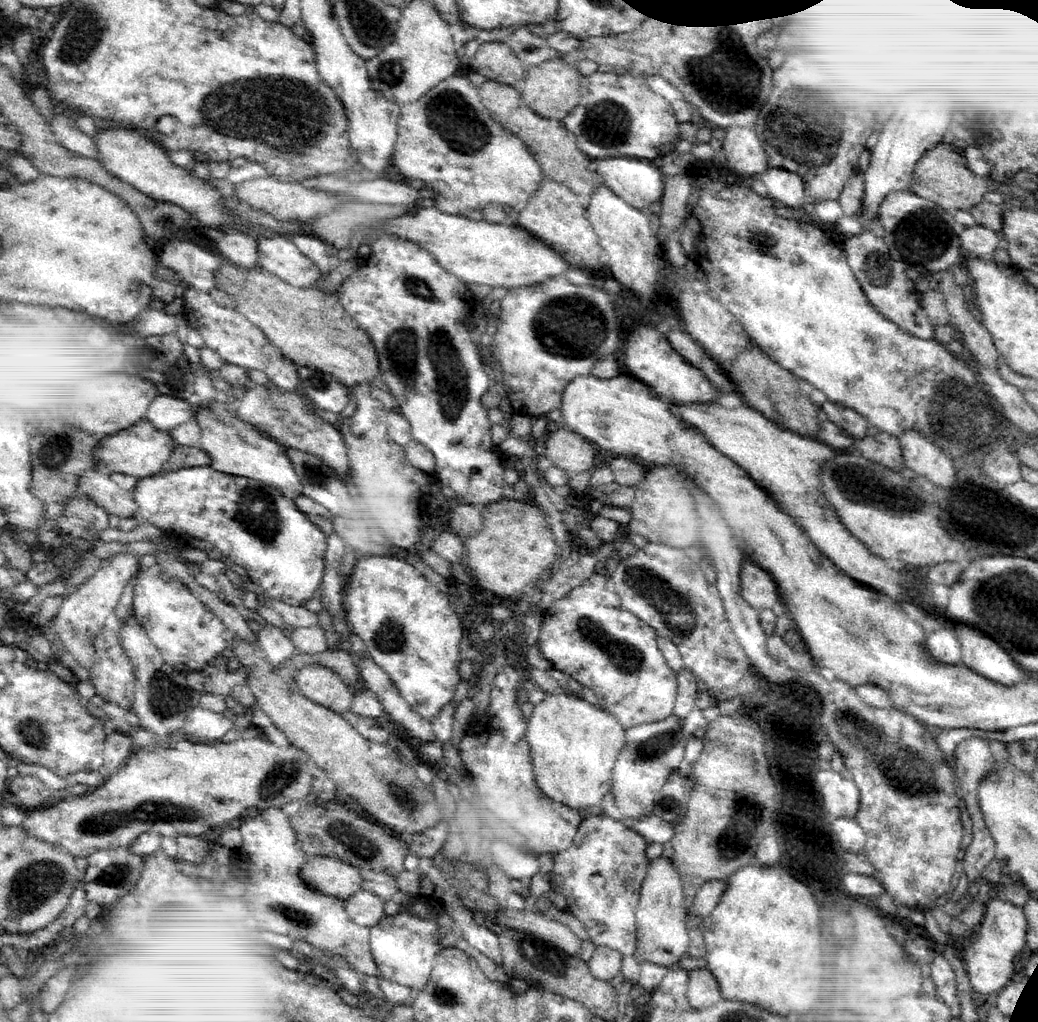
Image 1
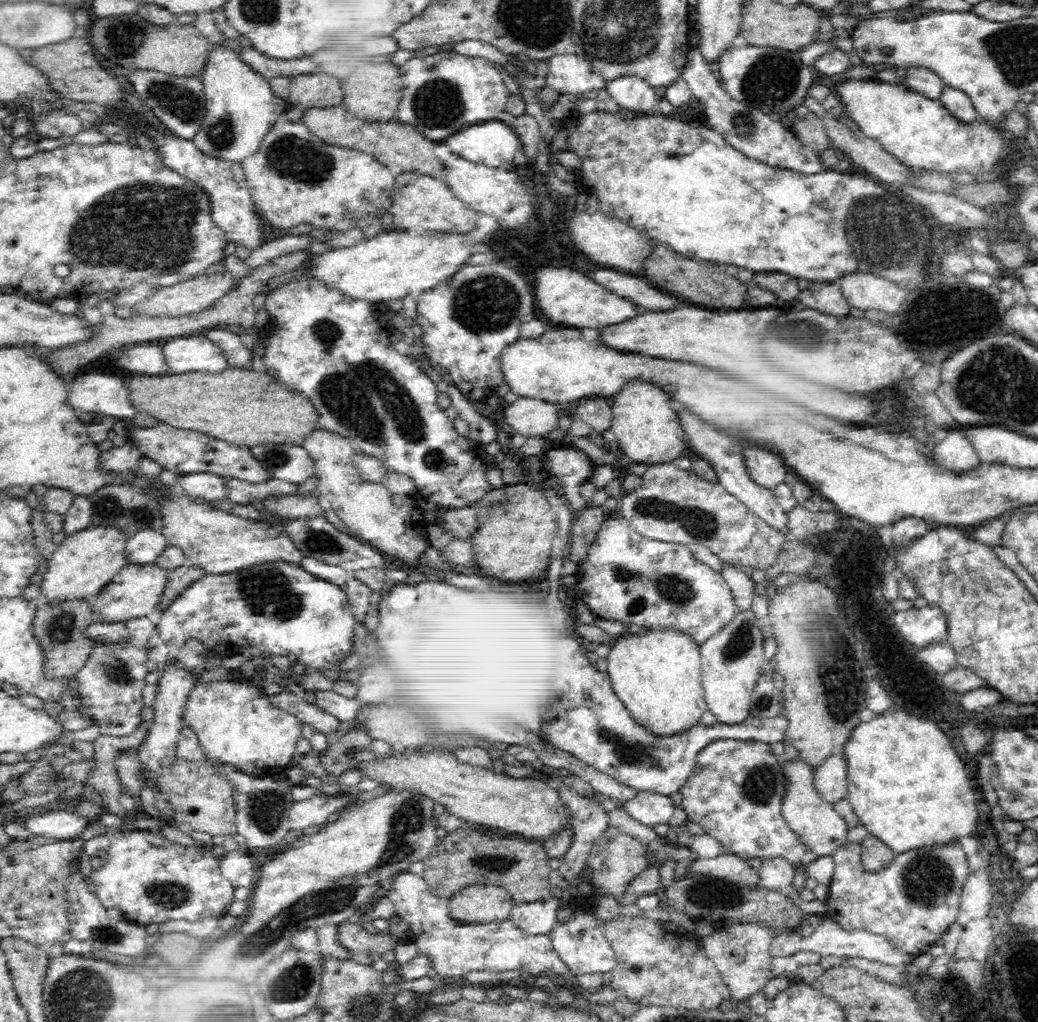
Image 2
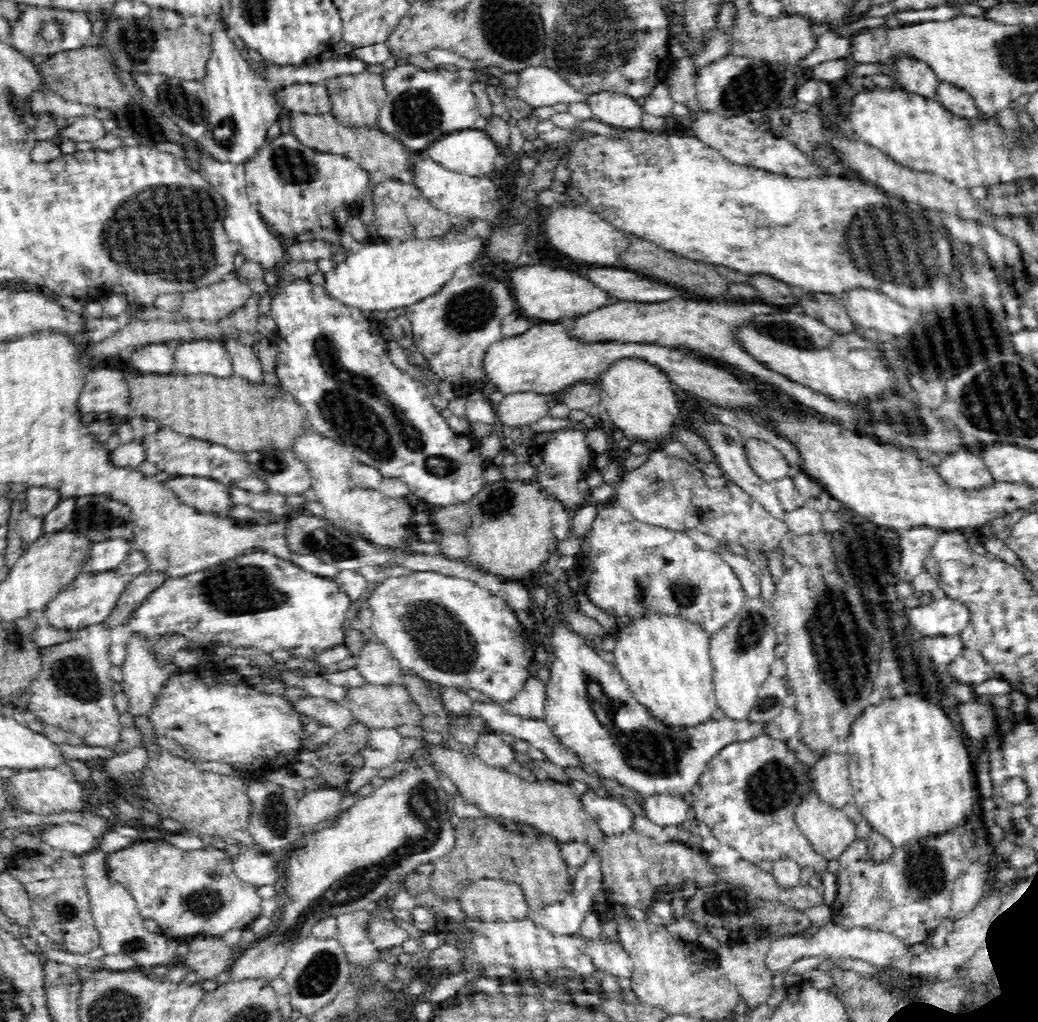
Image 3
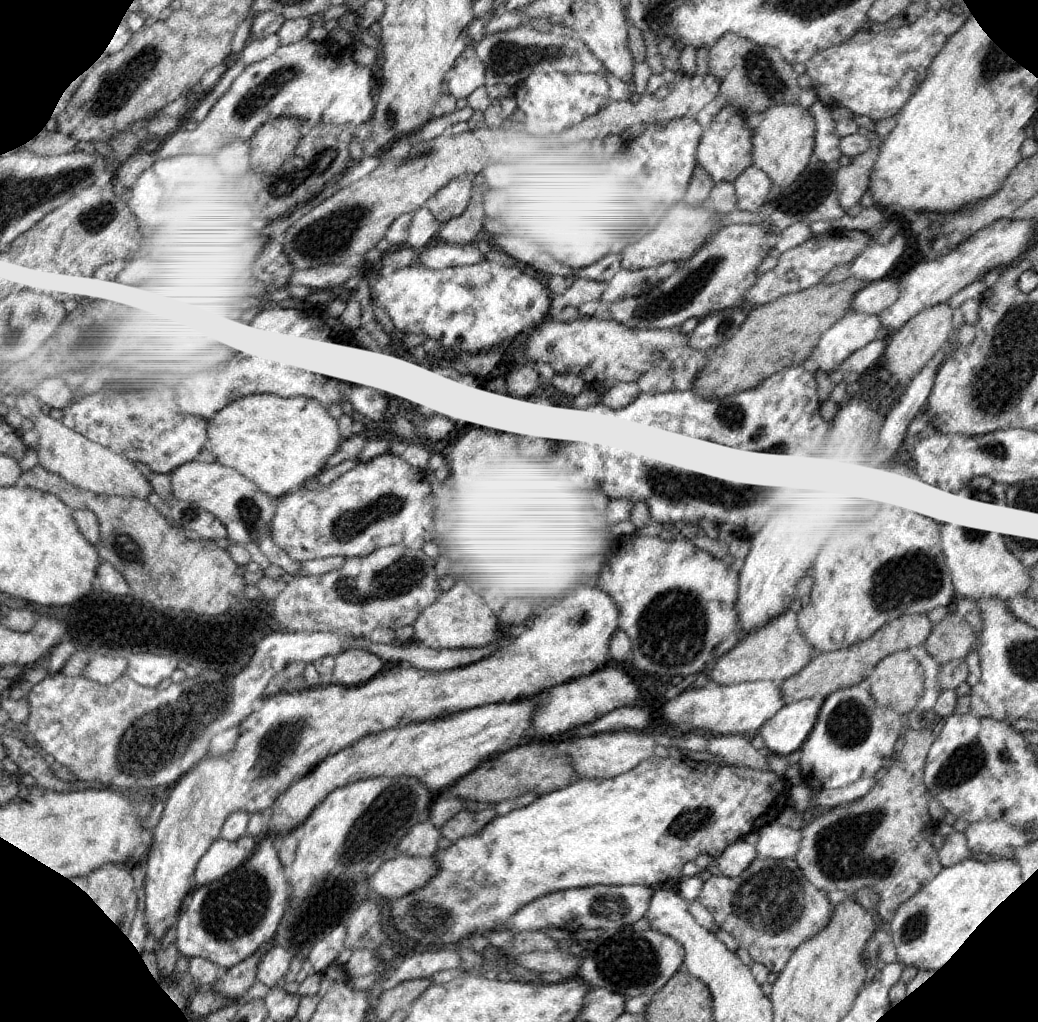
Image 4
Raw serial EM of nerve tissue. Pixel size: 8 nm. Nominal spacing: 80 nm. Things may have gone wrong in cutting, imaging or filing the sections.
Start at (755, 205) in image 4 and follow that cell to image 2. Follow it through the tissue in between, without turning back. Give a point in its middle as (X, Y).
(143, 548)

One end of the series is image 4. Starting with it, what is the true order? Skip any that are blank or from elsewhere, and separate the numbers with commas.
4, 1, 2, 3

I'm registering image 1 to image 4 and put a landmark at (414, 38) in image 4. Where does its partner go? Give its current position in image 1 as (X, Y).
(193, 791)

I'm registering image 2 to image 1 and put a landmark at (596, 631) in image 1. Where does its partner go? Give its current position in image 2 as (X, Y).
(631, 574)

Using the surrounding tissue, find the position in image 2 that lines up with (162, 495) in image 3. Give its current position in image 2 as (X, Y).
(175, 492)

